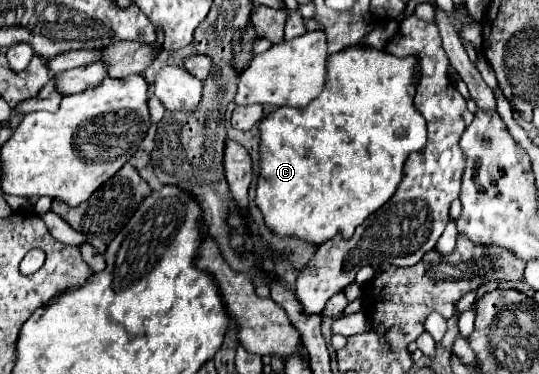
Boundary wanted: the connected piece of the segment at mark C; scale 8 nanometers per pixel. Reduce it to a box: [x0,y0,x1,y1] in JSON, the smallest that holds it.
[256,45,426,245]

